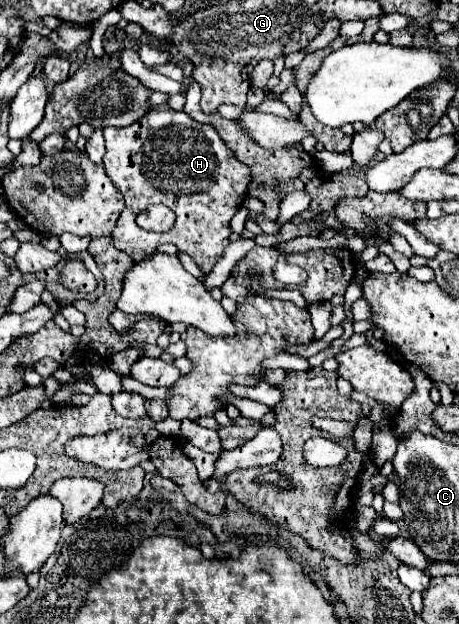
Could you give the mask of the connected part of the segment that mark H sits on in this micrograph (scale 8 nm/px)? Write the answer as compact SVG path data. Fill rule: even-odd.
M167 105L151 109L135 125L121 127L121 129L107 127L103 129L103 137L107 149L103 157L105 171L125 199L125 209L121 211L121 217L117 219L117 225L111 233L115 247L125 251L133 261L141 261L147 253L153 253L157 245L173 243L177 245L179 251L193 257L193 261L199 265L203 275L209 275L215 263L219 261L219 257L223 255L225 247L229 245L229 235L231 235L229 221L233 219L233 215L239 211L239 207L247 197L247 189L251 183L249 165L243 165L233 155L233 151L227 149L225 141L219 137L213 125L199 123L191 119L185 111L175 111ZM157 203L169 207L177 215L175 225L165 233L145 231L135 223L137 215L145 211L147 205L157 205Z

